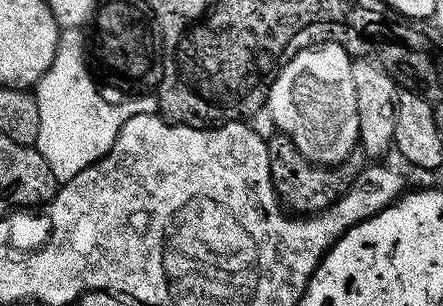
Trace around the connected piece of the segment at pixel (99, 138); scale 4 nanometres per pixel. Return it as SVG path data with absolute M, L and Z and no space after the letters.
M78 28L63 29L60 32L53 63L33 89L41 115L41 131L34 146L49 163L53 175L60 183L73 179L85 167L104 157L112 149L120 127L133 115L158 112L156 96L146 93L135 95L139 97L113 105L95 89L89 78L79 77L83 73L83 53L75 46L83 41L79 33L82 32Z

